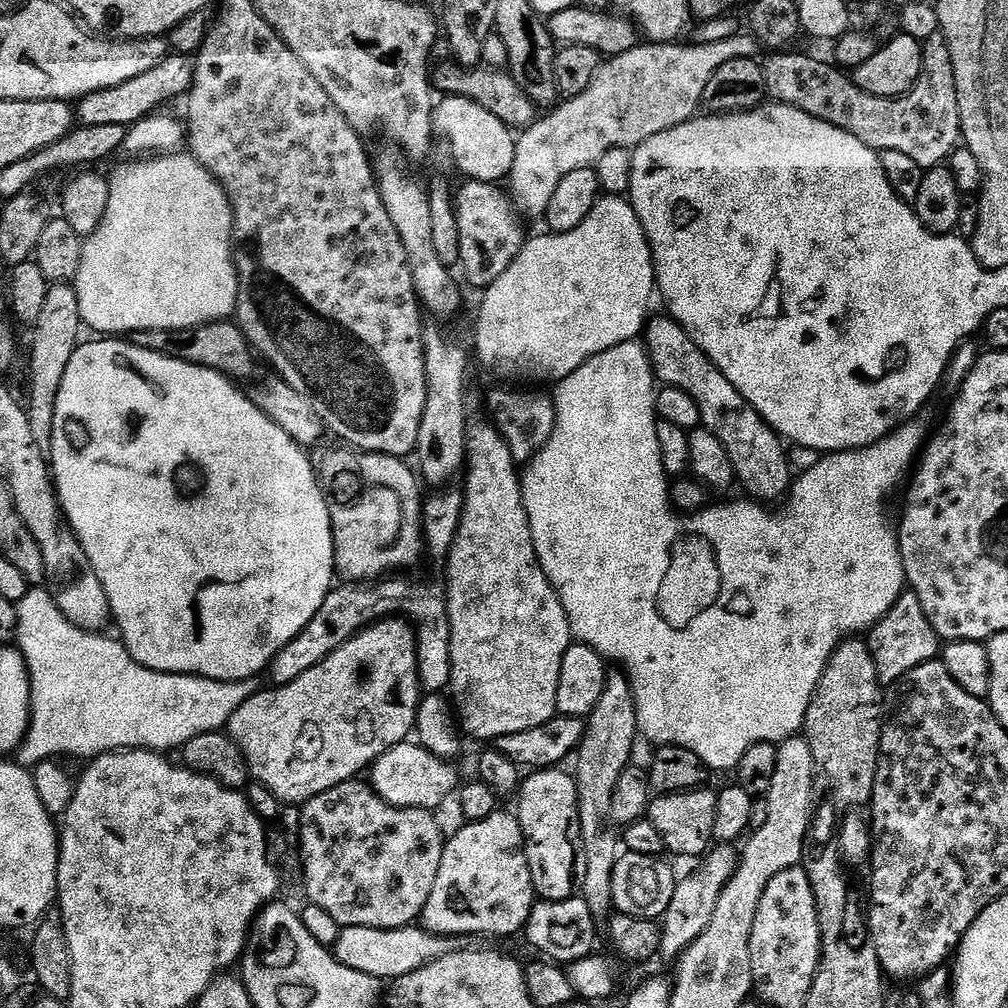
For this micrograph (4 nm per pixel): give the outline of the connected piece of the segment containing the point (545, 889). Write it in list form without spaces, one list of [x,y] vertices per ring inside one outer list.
[[[540,766],[528,777],[521,779],[520,801],[514,807],[524,835],[524,857],[530,870],[532,886],[537,897],[545,901],[567,900],[574,892],[574,877],[578,872],[578,849],[580,846],[579,804],[576,782],[571,771],[563,772],[560,766]]]

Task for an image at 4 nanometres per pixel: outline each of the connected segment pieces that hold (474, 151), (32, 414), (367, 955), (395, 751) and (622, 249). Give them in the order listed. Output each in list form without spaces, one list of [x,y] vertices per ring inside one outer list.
[[[457,93],[445,95],[435,107],[435,127],[446,138],[455,166],[467,177],[488,183],[501,183],[509,177],[517,135],[478,100]]]
[[[49,283],[46,300],[42,302],[42,310],[33,328],[36,329],[32,332],[32,381],[28,384],[26,411],[30,430],[34,434],[34,442],[41,452],[48,454],[52,451],[54,406],[58,398],[58,390],[62,386],[62,374],[66,372],[72,352],[78,346],[76,335],[79,334],[80,328],[82,329],[75,283]]]
[[[423,926],[405,928],[341,927],[335,933],[334,942],[335,940],[334,955],[338,962],[342,962],[354,970],[362,970],[364,974],[370,974],[381,982],[397,980],[399,976],[405,976],[423,964],[429,964],[438,955],[437,933],[430,932]]]
[[[401,742],[381,753],[371,765],[370,784],[383,800],[397,807],[436,810],[436,807],[458,788],[456,772],[448,764],[451,763],[445,757],[435,756],[419,742]]]
[[[608,196],[597,199],[595,208],[580,225],[572,228],[569,232],[549,231],[548,236],[536,236],[527,241],[524,249],[514,258],[514,262],[503,274],[487,285],[484,301],[480,304],[480,317],[476,320],[476,342],[474,338],[474,356],[480,359],[492,372],[497,372],[500,376],[517,376],[520,382],[540,382],[536,380],[552,380],[559,382],[564,377],[569,376],[578,366],[582,366],[587,360],[599,357],[607,348],[612,348],[615,344],[623,342],[627,336],[632,336],[636,331],[643,329],[646,324],[648,312],[648,299],[652,296],[652,288],[657,287],[656,261],[652,254],[652,245],[645,231],[644,223],[637,212],[631,199],[620,196]]]

